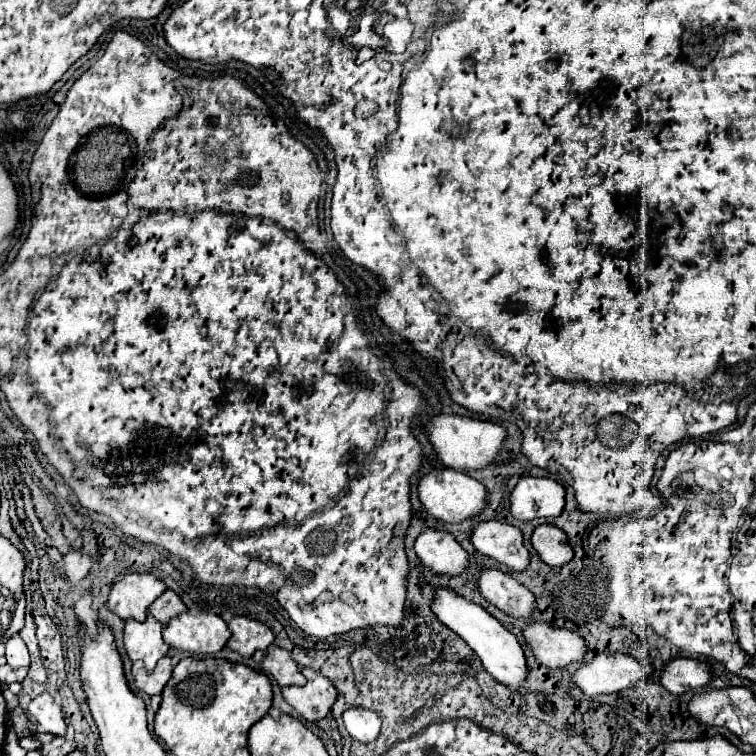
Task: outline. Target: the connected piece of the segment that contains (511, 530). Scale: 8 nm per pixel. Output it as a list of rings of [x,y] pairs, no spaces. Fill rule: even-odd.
[[[497,520],[479,522],[473,528],[471,542],[481,554],[491,556],[509,570],[523,572],[529,568],[529,550],[523,544],[521,530],[511,524]]]

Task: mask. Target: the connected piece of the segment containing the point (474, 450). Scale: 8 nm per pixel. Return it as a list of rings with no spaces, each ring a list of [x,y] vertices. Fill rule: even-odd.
[[[439,414],[429,420],[425,426],[429,440],[439,454],[441,462],[447,468],[459,470],[459,472],[469,472],[469,470],[483,470],[495,462],[495,458],[501,454],[507,430],[499,424],[487,422],[487,420],[475,420],[475,418],[465,418],[465,416],[455,416],[455,414]]]

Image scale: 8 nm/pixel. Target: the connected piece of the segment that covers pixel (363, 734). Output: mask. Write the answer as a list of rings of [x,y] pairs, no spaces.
[[[349,708],[343,712],[343,724],[353,740],[359,740],[363,744],[373,742],[379,736],[381,720],[373,710],[365,708]]]

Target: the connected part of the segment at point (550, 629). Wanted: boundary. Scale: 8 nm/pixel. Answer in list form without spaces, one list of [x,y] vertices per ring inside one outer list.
[[[531,622],[523,630],[523,636],[537,662],[547,668],[565,668],[569,664],[585,660],[587,644],[579,634],[571,630],[543,622]]]

